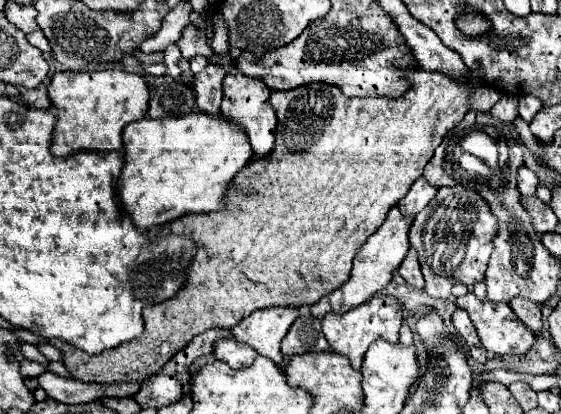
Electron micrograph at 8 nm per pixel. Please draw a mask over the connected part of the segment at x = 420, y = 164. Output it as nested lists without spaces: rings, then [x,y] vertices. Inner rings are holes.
[[[405,68],[401,74],[411,82],[411,90],[393,100],[383,96],[347,98],[339,86],[327,82],[271,92],[271,104],[279,120],[275,148],[263,158],[253,158],[245,172],[235,176],[235,184],[231,184],[231,192],[227,192],[229,206],[225,210],[187,214],[167,224],[167,232],[191,230],[197,242],[197,256],[189,266],[187,288],[183,288],[179,296],[143,310],[145,332],[139,338],[97,356],[77,354],[77,348],[71,348],[71,344],[51,338],[49,344],[65,354],[63,362],[73,378],[99,384],[133,380],[141,384],[147,376],[159,372],[175,352],[183,350],[197,334],[209,328],[229,330],[259,308],[307,308],[347,282],[359,246],[383,224],[387,212],[423,174],[425,164],[445,134],[469,112],[469,100],[477,90],[475,86],[485,84],[475,72],[471,72],[469,78],[453,78],[443,72]]]

